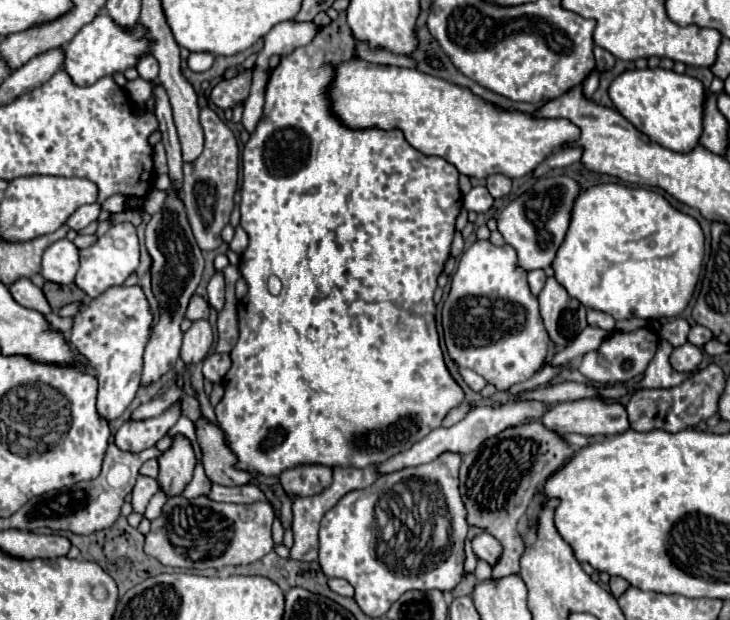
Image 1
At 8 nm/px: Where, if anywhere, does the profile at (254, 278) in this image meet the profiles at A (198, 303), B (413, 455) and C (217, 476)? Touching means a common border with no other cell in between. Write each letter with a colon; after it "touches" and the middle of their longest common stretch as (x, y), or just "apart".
A: apart
B: touches (410, 445)
C: touches (233, 454)

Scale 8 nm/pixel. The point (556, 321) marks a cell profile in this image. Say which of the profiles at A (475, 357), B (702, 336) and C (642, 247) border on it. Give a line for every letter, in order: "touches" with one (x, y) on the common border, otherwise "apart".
A: touches (542, 320)
B: apart
C: touches (568, 293)

